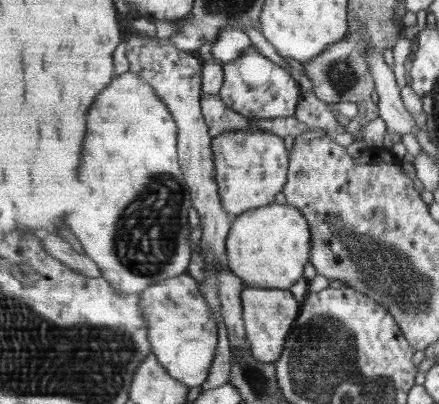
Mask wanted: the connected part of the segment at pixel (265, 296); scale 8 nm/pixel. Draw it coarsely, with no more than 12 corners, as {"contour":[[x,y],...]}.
{"contour":[[246,287],[253,356],[275,365],[302,303],[291,290]]}

